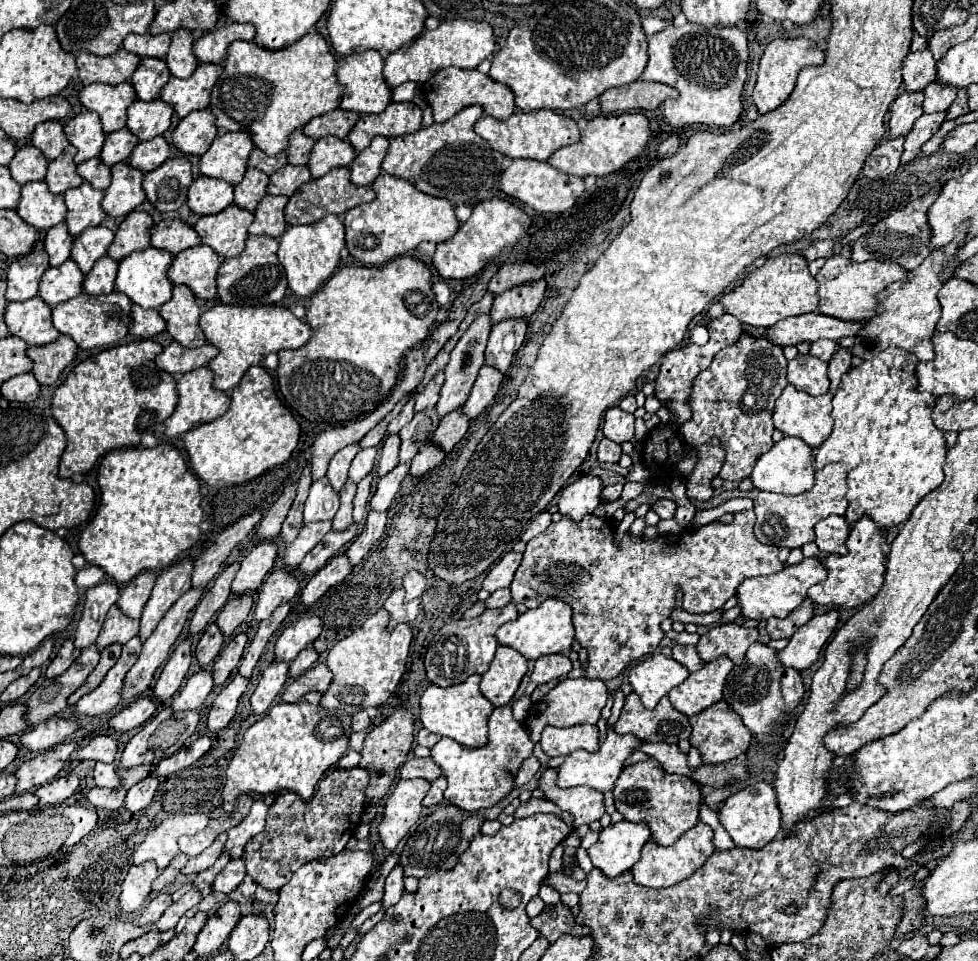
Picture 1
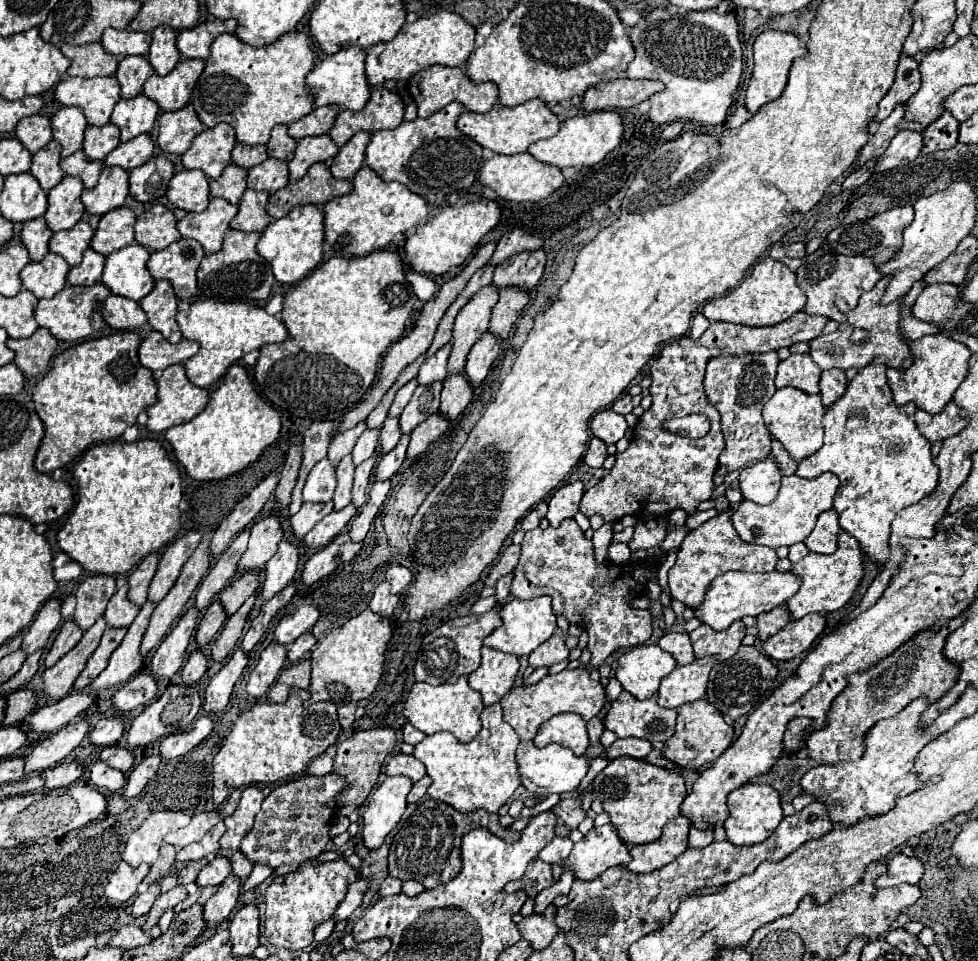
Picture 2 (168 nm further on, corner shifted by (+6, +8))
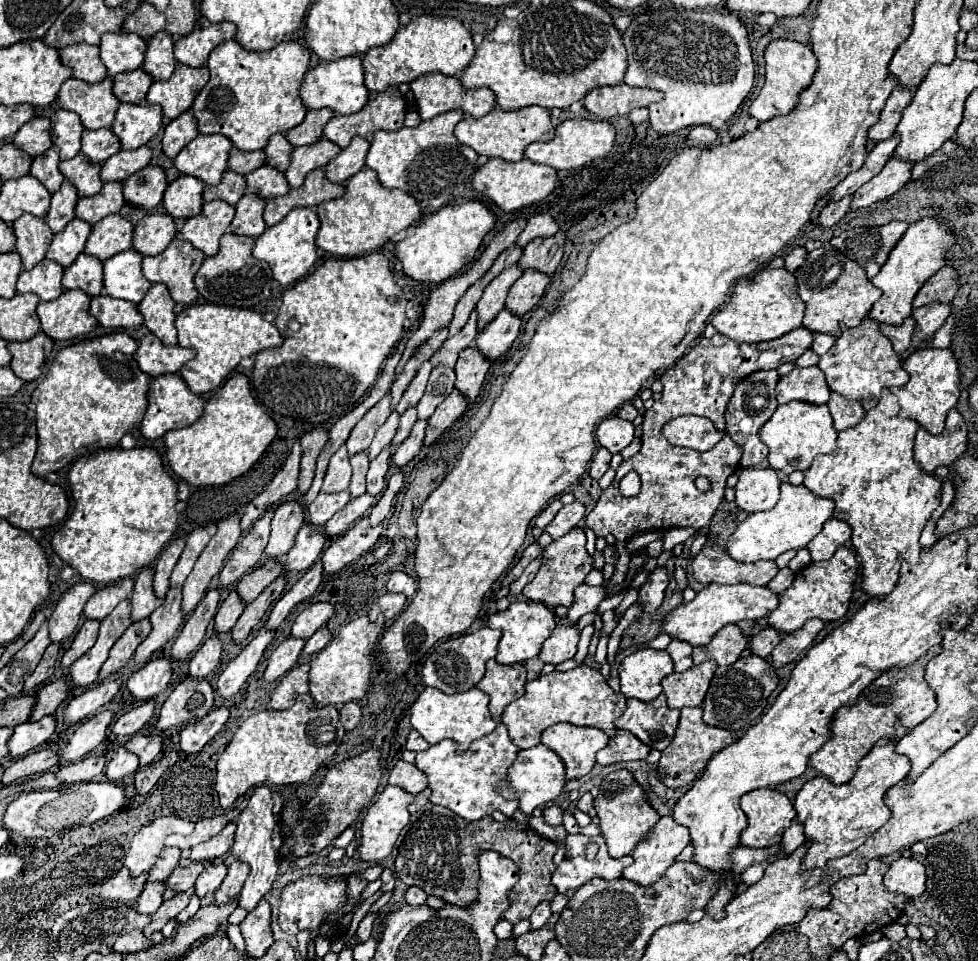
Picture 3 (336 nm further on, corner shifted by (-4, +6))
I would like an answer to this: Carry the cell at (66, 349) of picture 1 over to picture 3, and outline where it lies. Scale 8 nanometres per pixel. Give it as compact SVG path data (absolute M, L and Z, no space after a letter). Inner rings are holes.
M37 332L25 342L9 342L7 348L13 354L11 370L21 380L37 380L41 376L41 366L53 352L53 346L55 342L45 332Z

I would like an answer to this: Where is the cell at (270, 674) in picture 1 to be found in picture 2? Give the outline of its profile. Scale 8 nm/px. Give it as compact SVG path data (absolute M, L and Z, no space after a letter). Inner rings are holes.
M271 642L259 656L259 662L257 666L253 668L251 676L249 676L249 682L247 682L247 692L255 698L263 696L267 692L267 688L275 682L279 670L283 668L287 660L287 648L277 644L277 642Z

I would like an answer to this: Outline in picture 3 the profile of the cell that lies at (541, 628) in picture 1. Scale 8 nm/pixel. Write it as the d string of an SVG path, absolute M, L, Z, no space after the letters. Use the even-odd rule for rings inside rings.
M513 602L507 610L495 612L489 618L487 626L501 628L501 632L503 632L503 638L499 640L499 646L497 646L495 660L499 664L513 664L513 662L525 662L529 658L539 656L539 652L543 648L543 642L557 628L557 622L555 622L555 612L547 604L541 604L541 602Z

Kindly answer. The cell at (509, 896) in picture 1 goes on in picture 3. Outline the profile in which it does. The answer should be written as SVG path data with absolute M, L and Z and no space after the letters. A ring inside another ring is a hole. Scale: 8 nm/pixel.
M429 806L407 830L399 854L395 860L395 874L407 886L419 886L427 894L439 896L449 904L467 906L469 900L477 894L477 876L479 864L477 856L481 850L497 850L503 856L515 860L519 868L519 882L513 886L511 892L511 918L505 912L505 920L515 924L523 918L529 918L531 912L539 902L551 902L557 894L557 888L551 884L551 876L555 872L553 856L557 852L557 844L539 836L529 824L507 820L497 822L491 816L485 820L467 822L449 808L443 806Z

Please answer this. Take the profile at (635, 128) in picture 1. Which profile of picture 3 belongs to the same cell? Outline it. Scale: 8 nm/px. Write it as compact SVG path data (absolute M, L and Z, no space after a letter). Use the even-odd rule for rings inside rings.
M573 118L565 120L557 126L555 138L551 142L533 142L527 146L525 156L533 162L547 164L557 172L565 170L581 170L585 166L597 166L598 161L605 158L615 144L615 126L607 120L589 120L589 118Z

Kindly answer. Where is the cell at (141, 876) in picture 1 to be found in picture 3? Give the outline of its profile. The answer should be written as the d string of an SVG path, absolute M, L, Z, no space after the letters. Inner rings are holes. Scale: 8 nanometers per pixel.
M122 867L113 878L103 882L99 896L104 900L118 902L136 901L139 894L143 892L145 882L147 882L147 874L131 876L129 870Z

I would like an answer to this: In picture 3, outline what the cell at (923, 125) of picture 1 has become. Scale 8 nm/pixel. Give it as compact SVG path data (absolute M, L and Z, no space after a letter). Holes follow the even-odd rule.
M889 158L883 170L855 192L851 210L869 208L879 200L885 200L887 196L895 194L909 178L911 178L911 164L901 158Z

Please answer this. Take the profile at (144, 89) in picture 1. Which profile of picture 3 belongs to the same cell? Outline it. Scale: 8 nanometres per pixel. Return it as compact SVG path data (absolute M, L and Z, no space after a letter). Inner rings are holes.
M143 68L121 72L113 78L113 92L121 102L129 104L141 104L147 96L149 86L153 84L153 76L147 74Z

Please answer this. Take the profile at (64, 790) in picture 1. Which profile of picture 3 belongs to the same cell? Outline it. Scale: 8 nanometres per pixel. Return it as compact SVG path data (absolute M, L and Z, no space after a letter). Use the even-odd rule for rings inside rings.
M89 756L89 758L83 758L79 762L73 762L73 764L57 768L55 776L63 784L89 782L91 778L95 778L97 774L101 774L103 768L105 768L105 758L103 756Z

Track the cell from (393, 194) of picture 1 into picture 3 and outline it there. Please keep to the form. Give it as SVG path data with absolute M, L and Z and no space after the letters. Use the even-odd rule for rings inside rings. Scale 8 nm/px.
M365 168L351 176L351 180L347 182L347 192L341 198L319 204L317 216L321 220L321 228L317 244L319 248L337 256L365 256L381 248L397 232L413 226L421 218L421 214L423 210L413 196L401 190L389 190L381 186L377 174L371 168Z

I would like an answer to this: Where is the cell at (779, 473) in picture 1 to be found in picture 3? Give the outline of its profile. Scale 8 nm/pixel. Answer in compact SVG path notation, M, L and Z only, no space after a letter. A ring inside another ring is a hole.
M749 468L739 470L739 482L735 486L735 502L745 512L765 512L779 500L779 478L773 468Z

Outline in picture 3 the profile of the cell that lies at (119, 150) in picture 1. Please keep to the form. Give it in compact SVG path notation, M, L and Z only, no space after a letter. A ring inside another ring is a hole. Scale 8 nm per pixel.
M85 130L81 140L81 152L89 156L93 162L105 162L113 154L121 150L119 138L113 130Z

